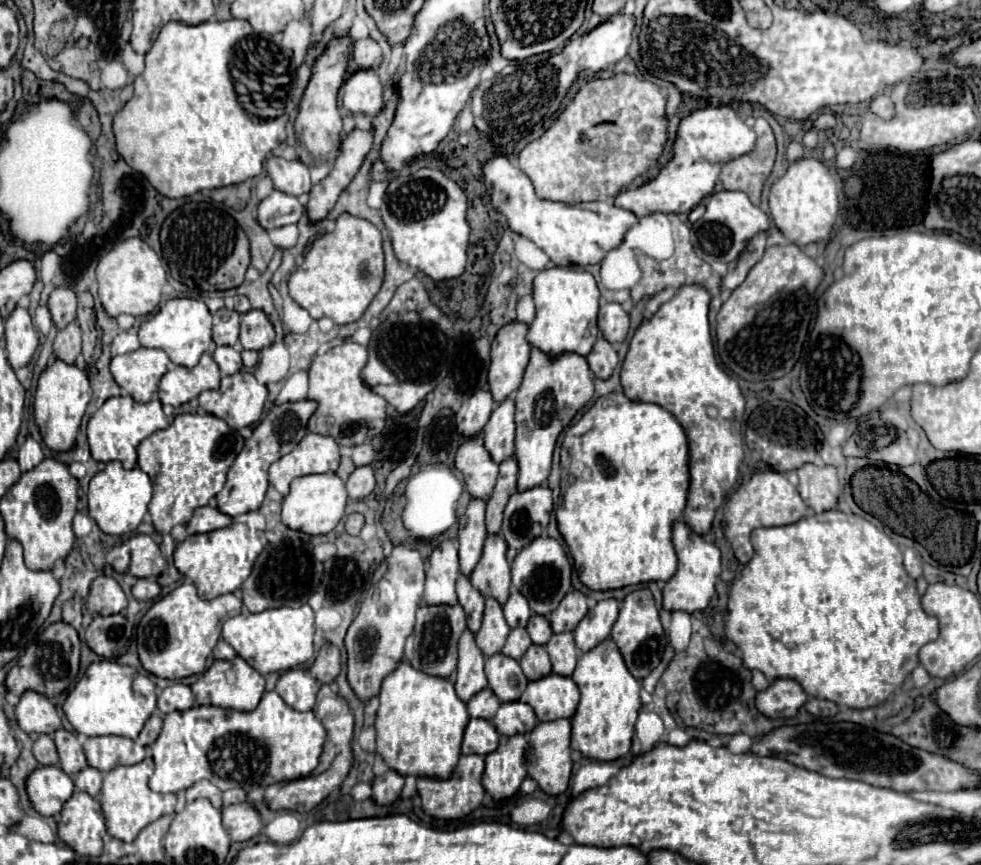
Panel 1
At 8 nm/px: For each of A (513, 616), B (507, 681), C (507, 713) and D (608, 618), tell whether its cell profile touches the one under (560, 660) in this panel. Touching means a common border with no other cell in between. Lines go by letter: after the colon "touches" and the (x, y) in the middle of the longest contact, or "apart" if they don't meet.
A: apart
B: apart
C: apart
D: touches (575, 643)

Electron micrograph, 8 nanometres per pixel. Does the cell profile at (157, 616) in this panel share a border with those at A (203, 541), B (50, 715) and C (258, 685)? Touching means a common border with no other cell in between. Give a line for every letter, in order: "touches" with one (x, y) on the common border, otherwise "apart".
A: touches (206, 598)
B: apart
C: touches (205, 669)

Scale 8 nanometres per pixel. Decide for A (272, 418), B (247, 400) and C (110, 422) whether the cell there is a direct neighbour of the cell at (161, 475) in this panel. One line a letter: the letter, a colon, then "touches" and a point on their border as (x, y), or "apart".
A: touches (229, 469)
B: touches (225, 422)
C: touches (147, 437)

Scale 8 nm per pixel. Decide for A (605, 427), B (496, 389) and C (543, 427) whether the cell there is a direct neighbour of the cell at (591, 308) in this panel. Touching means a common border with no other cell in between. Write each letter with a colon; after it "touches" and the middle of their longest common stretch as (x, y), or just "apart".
A: apart
B: touches (526, 338)
C: touches (558, 355)

